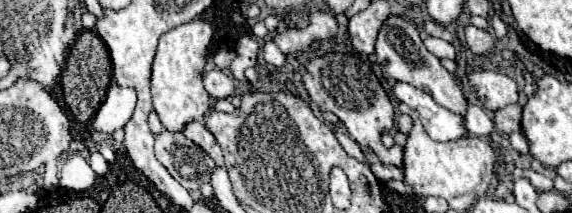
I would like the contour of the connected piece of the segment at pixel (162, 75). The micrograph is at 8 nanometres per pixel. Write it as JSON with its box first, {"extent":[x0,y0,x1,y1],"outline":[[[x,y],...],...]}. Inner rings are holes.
{"extent":[151,19,213,133],"outline":[[[197,19],[167,31],[159,39],[159,49],[153,61],[151,95],[153,95],[153,109],[167,131],[173,133],[183,131],[187,123],[203,119],[211,107],[209,95],[203,89],[203,67],[207,61],[211,37],[213,37],[211,25],[207,21]]]}

